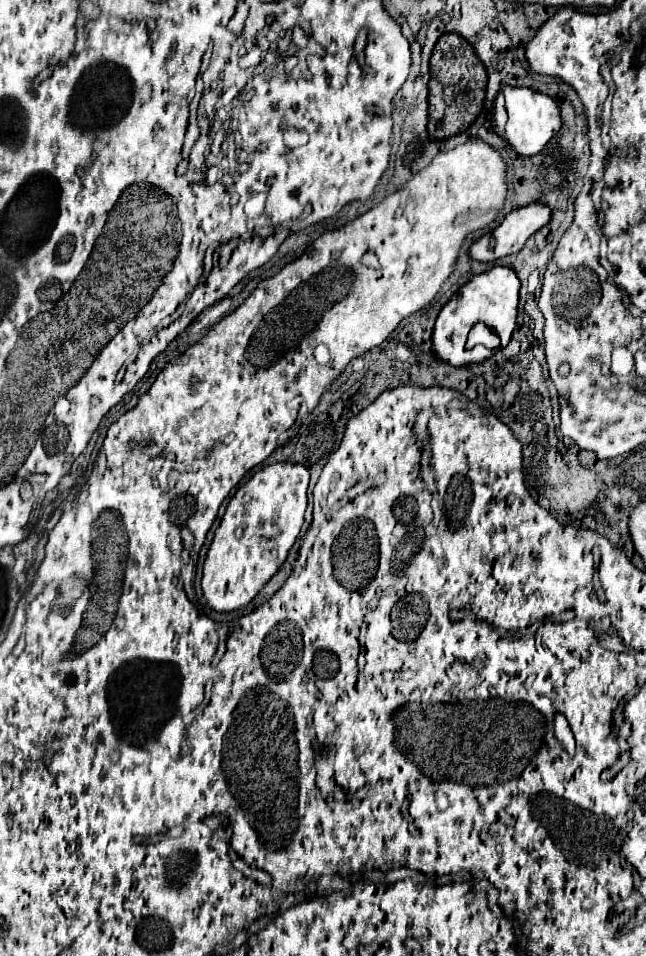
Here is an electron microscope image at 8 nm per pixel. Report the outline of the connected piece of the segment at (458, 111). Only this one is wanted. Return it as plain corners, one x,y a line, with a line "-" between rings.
443,34
435,44
431,56
429,80
429,122
427,132
431,140
447,140
465,132
483,110
487,88
487,70
477,58
473,46
459,34

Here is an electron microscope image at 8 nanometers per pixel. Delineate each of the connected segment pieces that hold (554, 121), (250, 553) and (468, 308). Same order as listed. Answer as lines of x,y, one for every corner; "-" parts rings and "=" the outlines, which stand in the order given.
503,88
503,94
505,94
505,102
507,102
507,114
509,114
509,120
507,120
507,126
499,132
521,156
535,156
539,154
547,142
559,132
561,128
561,116
559,116
559,106
557,102
547,96
547,94
541,94
537,90
531,90
531,88
=
277,462
255,472
229,500
227,510
221,518
219,528
215,530
213,542
209,546
205,566
203,566
203,596
207,604
217,612
231,612
247,606
259,590
277,574
281,564
285,562
291,546
297,540
297,534
303,526
303,516
307,508
307,486
309,486
309,470
303,464
295,462
=
495,266
479,276
473,276
441,308
437,322
435,322
435,328
433,328
433,336
431,336
433,354
451,366
465,366
465,364
473,364
473,362
483,362
485,358
491,356
489,350
485,350
485,354
487,354
485,356
485,354
469,354
465,348
469,330
473,328
475,322
485,320
487,324
495,326
497,334
501,336
501,348
507,346
511,340
511,334
515,330
517,300
519,300
519,278
517,278
515,270
511,270
507,266

